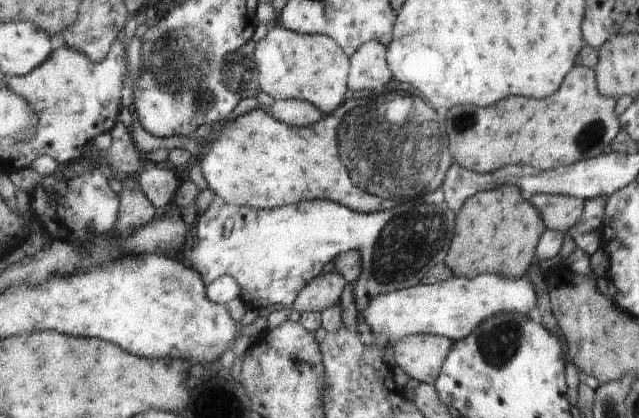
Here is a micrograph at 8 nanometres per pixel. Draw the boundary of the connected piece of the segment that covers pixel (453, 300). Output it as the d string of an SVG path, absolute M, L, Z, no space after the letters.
M484 274L474 277L474 279L466 279L466 277L458 277L458 279L450 278L445 282L437 284L423 283L411 288L386 292L370 300L368 307L364 308L361 314L374 336L387 337L392 344L410 334L439 335L440 337L449 337L452 341L458 341L468 337L470 333L480 327L490 316L496 316L502 312L518 312L528 316L532 313L532 309L536 307L536 303L537 295L534 285L532 285L532 279L514 279L496 274Z

